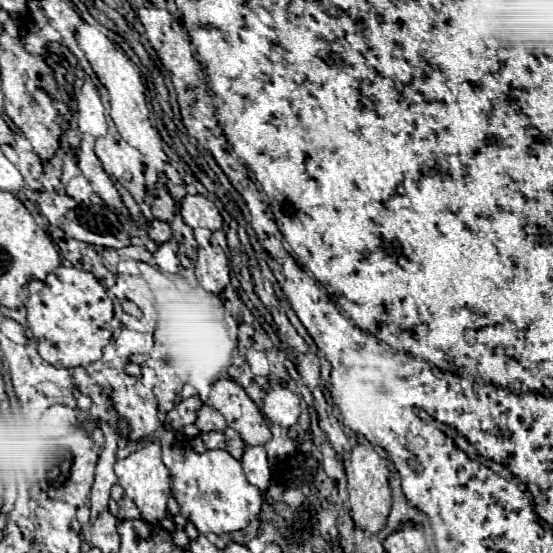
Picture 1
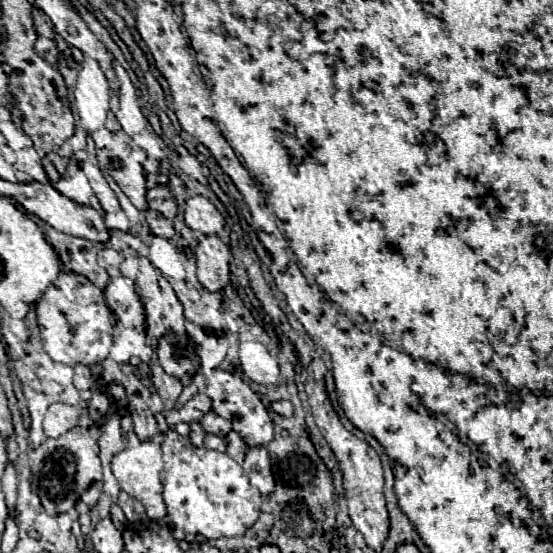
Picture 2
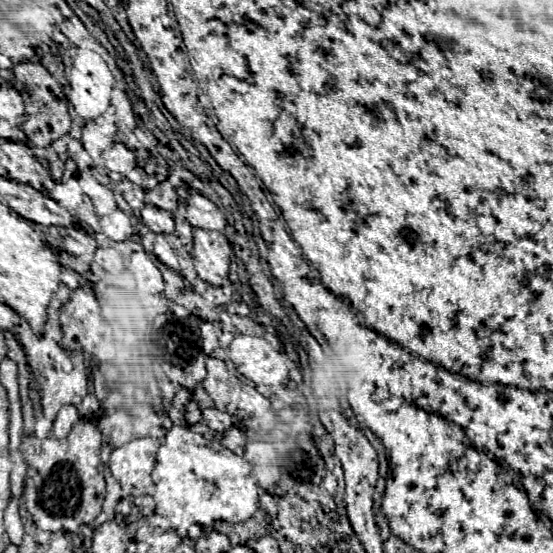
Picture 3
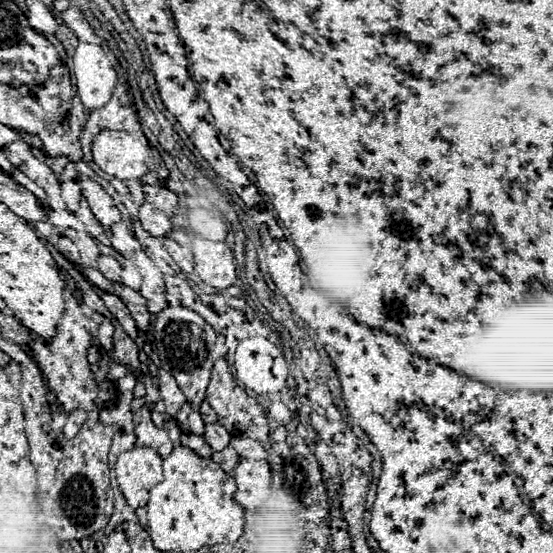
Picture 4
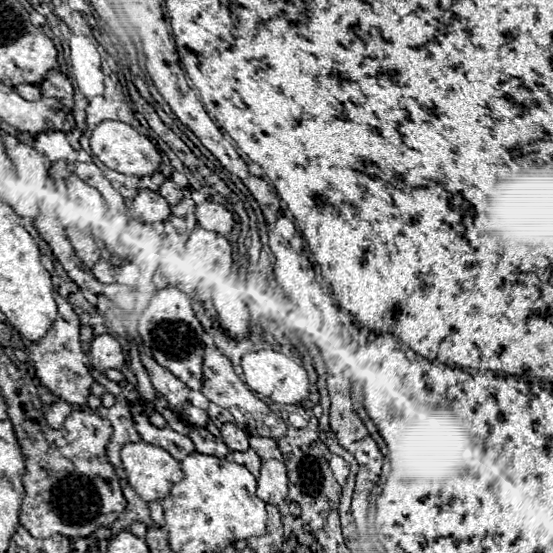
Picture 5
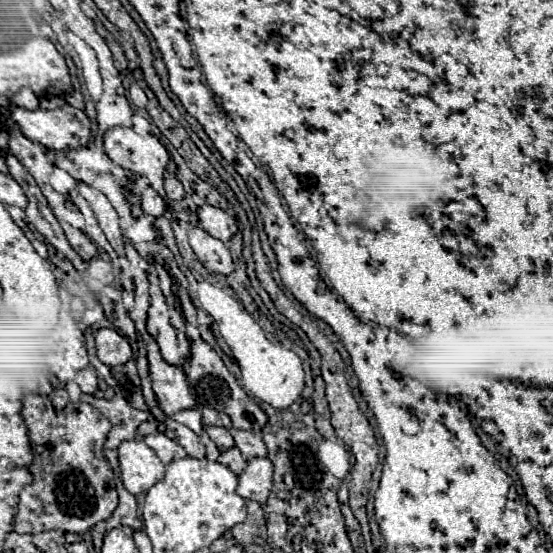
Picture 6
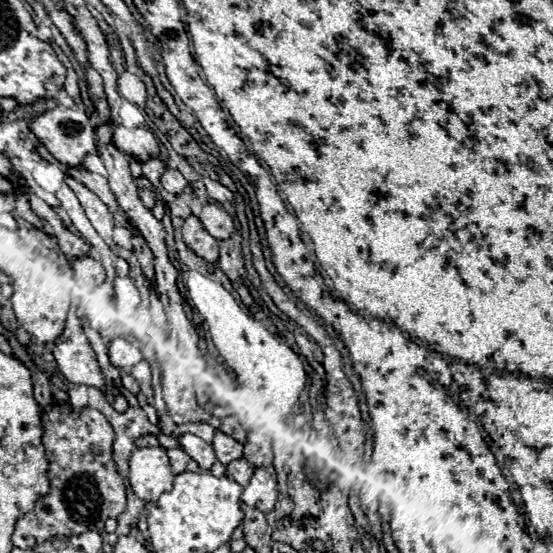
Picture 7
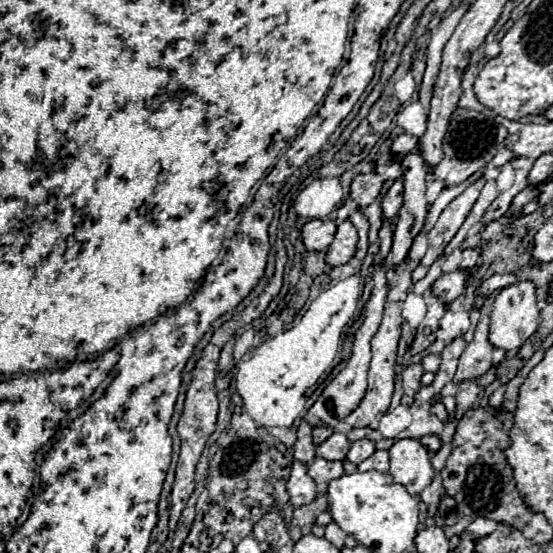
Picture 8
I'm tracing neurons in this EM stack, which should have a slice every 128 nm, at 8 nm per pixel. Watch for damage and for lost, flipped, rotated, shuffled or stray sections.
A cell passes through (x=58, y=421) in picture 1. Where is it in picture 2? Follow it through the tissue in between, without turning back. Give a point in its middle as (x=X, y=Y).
(x=60, y=418)

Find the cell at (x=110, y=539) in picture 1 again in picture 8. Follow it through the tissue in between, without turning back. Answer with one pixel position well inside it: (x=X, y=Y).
(x=433, y=549)

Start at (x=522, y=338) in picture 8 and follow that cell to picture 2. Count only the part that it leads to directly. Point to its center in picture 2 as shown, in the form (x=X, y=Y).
(x=0, y=247)

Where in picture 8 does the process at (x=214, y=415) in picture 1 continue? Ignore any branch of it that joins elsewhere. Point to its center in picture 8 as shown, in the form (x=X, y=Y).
(x=335, y=447)

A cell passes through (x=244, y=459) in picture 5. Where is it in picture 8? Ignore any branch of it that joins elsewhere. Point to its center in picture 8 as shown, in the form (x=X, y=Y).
(x=321, y=471)

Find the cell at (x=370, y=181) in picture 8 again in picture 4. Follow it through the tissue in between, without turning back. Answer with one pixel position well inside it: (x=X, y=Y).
(x=163, y=199)

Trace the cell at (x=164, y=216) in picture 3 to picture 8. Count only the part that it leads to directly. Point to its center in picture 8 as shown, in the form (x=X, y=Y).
(x=392, y=203)

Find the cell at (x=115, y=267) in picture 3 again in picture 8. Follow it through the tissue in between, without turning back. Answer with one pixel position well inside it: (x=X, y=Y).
(x=449, y=286)

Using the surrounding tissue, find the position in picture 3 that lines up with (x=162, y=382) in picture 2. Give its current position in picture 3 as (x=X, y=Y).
(x=160, y=377)

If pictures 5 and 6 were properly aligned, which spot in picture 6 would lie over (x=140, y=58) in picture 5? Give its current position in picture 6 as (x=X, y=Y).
(x=150, y=64)

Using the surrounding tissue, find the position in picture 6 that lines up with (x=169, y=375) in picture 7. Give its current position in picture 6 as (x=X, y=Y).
(x=160, y=372)

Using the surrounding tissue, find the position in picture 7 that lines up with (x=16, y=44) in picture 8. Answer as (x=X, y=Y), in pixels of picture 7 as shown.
(x=518, y=60)

